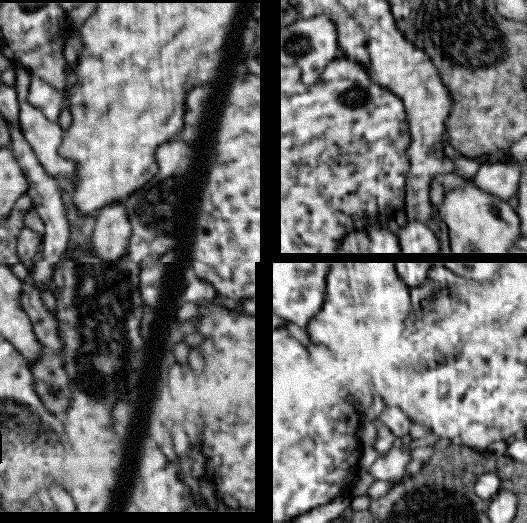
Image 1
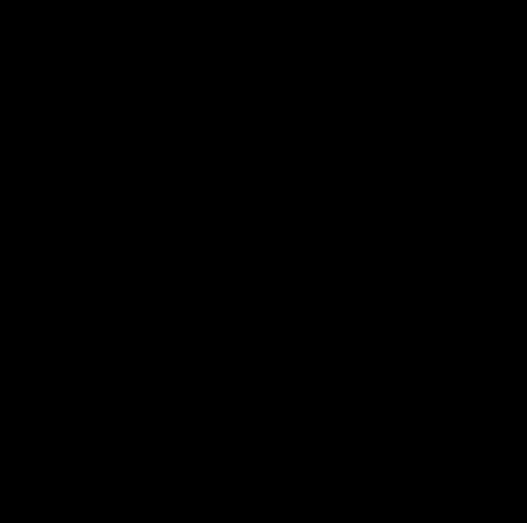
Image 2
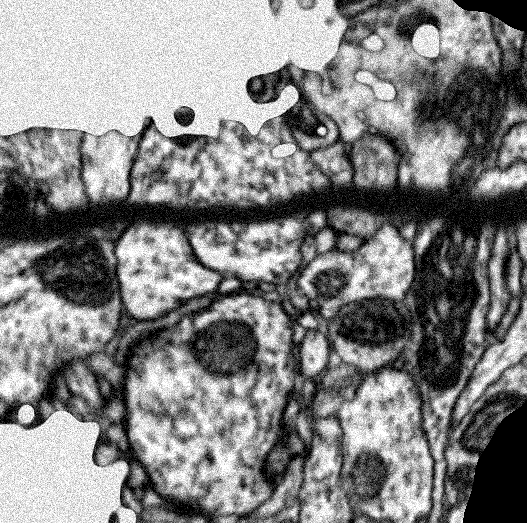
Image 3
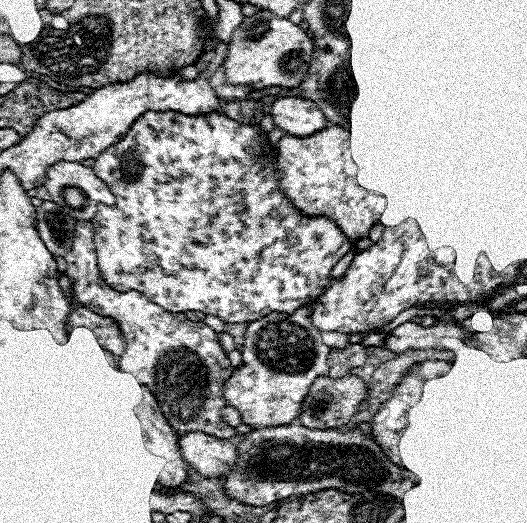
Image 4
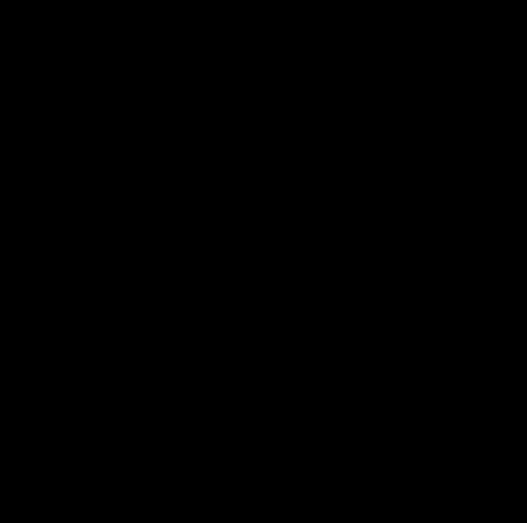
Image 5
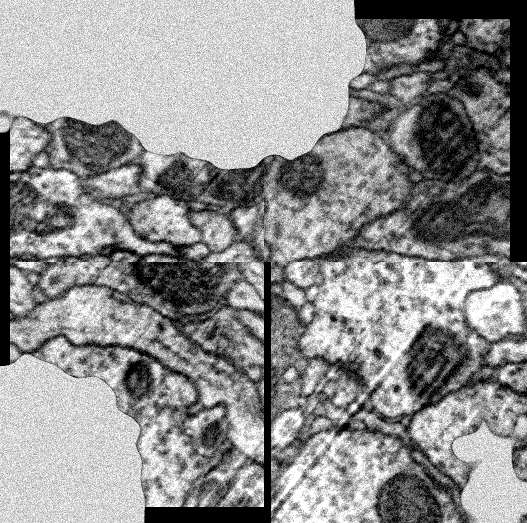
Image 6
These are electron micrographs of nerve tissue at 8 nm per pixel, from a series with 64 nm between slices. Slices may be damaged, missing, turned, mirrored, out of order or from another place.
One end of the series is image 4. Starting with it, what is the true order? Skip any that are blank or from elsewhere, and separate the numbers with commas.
4, 1, 3, 6

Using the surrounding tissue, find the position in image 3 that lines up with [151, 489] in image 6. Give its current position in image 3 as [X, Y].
[278, 168]

